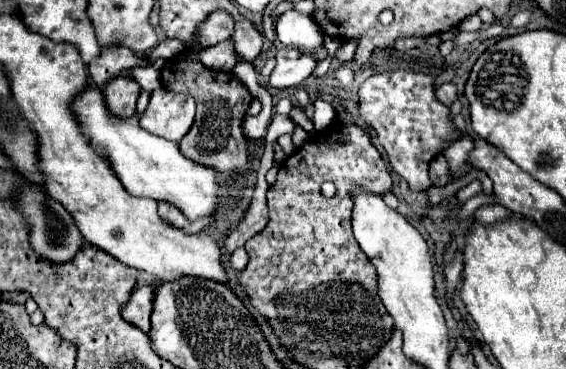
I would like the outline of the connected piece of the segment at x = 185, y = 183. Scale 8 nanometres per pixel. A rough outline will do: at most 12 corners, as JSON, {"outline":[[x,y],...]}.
{"outline":[[103,93],[73,103],[83,135],[133,197],[217,217],[215,171],[139,119],[109,115]]}

